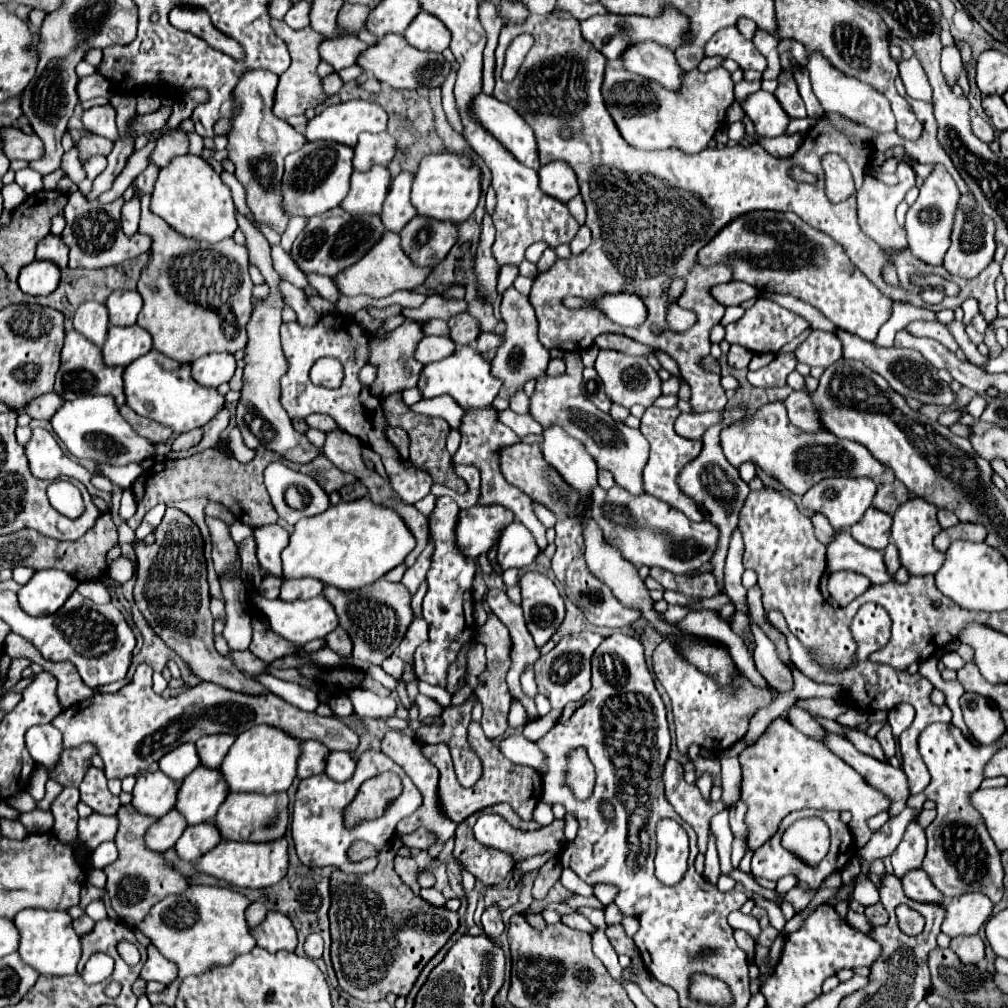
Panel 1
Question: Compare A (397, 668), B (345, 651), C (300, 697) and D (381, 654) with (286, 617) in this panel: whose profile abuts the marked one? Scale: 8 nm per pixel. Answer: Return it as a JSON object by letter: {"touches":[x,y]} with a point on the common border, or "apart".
{"A":"apart","B":{"touches":[330,631]},"C":"apart","D":{"touches":[333,607]}}

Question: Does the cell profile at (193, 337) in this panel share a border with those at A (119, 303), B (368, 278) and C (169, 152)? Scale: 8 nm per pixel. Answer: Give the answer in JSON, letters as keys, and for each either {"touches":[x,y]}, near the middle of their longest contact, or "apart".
{"A":{"touches":[142,304]},"B":"apart","C":"apart"}

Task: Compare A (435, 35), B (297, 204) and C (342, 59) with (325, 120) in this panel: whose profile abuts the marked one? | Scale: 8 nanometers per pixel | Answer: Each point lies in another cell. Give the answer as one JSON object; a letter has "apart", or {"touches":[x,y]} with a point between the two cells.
{"A":"apart","B":{"touches":[332,140]},"C":"apart"}

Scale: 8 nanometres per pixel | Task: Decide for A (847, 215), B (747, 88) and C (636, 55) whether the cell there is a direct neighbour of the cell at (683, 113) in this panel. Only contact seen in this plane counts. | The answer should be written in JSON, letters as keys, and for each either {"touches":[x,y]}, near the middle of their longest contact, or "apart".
{"A":{"touches":[625,140]},"B":{"touches":[734,92]},"C":{"touches":[656,80]}}

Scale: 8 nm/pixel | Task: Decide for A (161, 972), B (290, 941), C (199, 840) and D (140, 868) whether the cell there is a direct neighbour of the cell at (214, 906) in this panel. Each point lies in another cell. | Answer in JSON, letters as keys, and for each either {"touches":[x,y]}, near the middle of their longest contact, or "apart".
{"A":{"touches":[167,959]},"B":{"touches":[253,936]},"C":"apart","D":{"touches":[159,901]}}

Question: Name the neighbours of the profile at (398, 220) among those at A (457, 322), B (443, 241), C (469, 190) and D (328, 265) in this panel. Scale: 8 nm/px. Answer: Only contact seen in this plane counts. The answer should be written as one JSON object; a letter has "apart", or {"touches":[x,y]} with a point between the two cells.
{"A":"apart","B":{"touches":[407,222]},"C":{"touches":[410,195]},"D":{"touches":[383,222]}}

